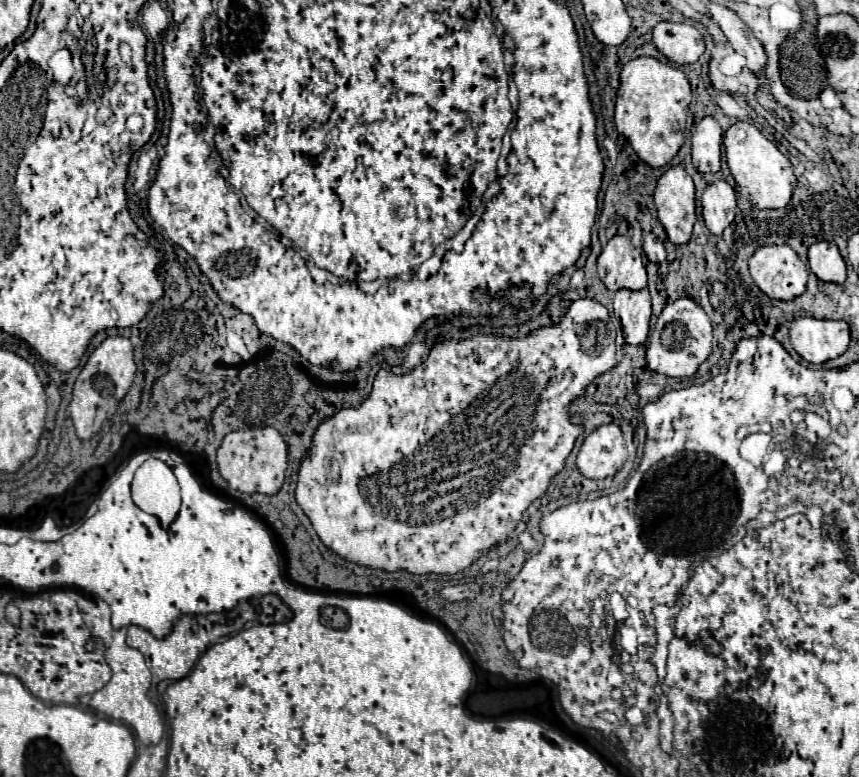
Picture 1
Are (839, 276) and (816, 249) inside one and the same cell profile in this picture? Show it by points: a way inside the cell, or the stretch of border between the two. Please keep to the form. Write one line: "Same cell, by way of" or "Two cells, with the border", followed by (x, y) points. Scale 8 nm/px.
Same cell, by way of (827, 261)

